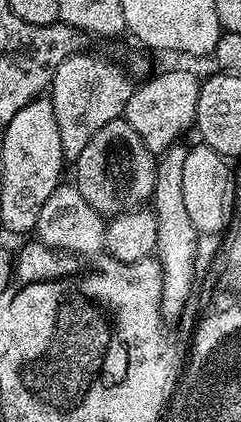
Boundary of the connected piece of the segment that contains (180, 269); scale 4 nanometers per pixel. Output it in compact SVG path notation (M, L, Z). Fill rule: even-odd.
M180 141L158 156L155 164L155 184L149 200L157 221L157 239L154 254L163 270L163 309L168 316L179 315L191 295L191 282L195 279L195 238L197 232L185 206L182 182L188 144Z

